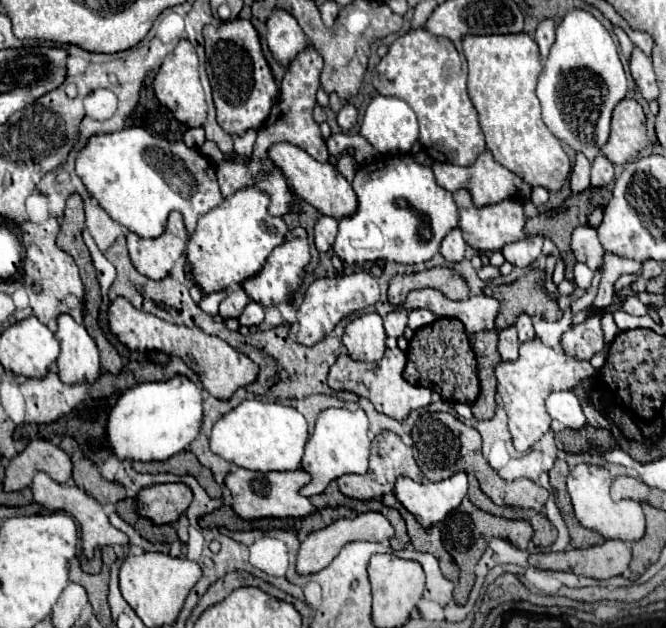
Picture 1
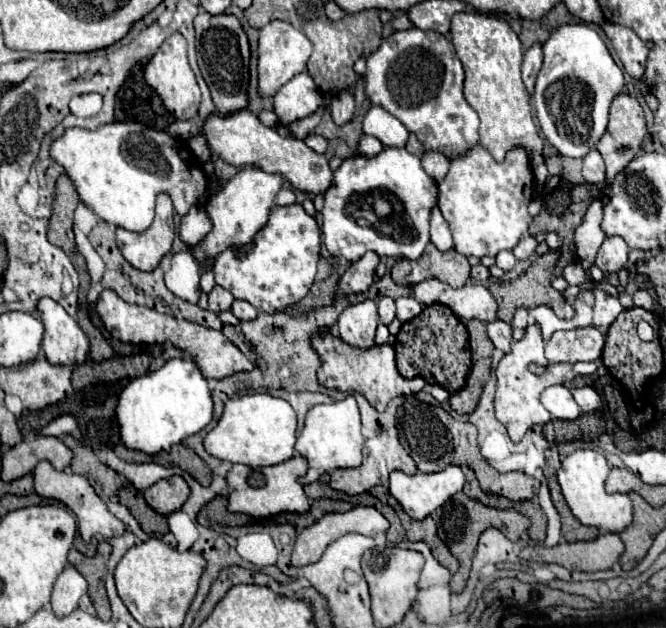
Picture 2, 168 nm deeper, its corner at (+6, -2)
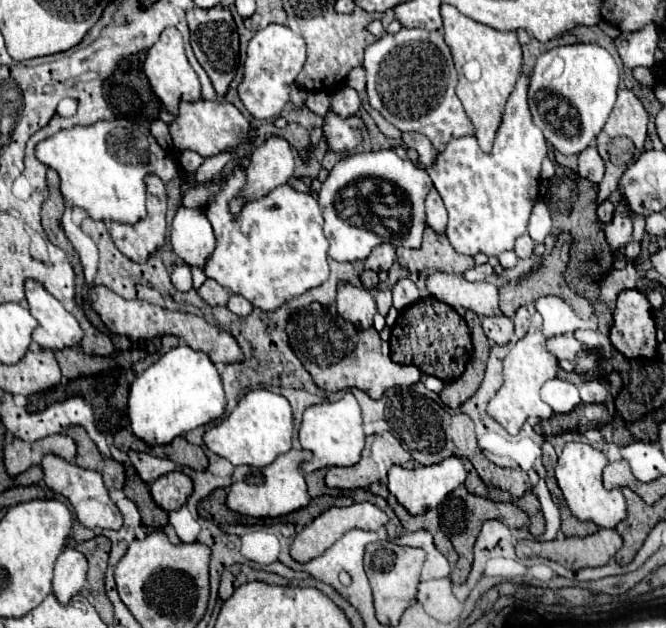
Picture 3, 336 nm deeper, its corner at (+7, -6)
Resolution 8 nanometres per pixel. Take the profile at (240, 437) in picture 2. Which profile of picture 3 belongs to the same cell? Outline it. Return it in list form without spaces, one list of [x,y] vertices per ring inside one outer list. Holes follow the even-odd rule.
[[[257,389],[249,391],[229,413],[229,417],[225,417],[219,425],[211,427],[203,435],[203,441],[213,453],[231,461],[235,467],[237,465],[267,467],[279,455],[291,449],[291,437],[293,437],[293,417],[289,401],[283,395],[271,393],[267,389]]]

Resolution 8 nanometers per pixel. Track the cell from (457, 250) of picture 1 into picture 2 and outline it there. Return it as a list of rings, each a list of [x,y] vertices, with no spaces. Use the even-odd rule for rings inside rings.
[[[438,207],[432,209],[432,217],[430,217],[430,241],[440,249],[440,251],[448,251],[454,247],[452,243],[452,233],[448,229],[448,223],[444,221],[442,213]]]

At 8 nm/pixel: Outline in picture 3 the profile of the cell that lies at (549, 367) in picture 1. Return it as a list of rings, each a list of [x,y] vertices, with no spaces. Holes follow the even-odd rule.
[[[539,313],[533,315],[531,319],[531,325],[529,325],[529,331],[523,339],[519,339],[511,351],[507,353],[505,357],[505,363],[503,363],[503,387],[497,391],[497,395],[489,401],[489,407],[487,407],[487,413],[499,423],[503,425],[511,435],[517,435],[519,429],[523,427],[523,423],[531,417],[537,417],[537,419],[549,419],[553,415],[551,407],[547,407],[541,397],[539,397],[539,389],[543,387],[545,381],[549,379],[555,379],[557,373],[559,373],[559,363],[557,359],[547,353],[545,349],[545,337],[541,333],[541,317]]]

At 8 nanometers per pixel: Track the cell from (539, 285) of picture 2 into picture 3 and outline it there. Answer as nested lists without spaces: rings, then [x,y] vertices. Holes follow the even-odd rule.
[[[561,233],[561,235],[557,237],[557,241],[555,241],[553,251],[543,257],[541,267],[539,267],[537,271],[533,271],[531,275],[523,277],[523,279],[517,281],[517,283],[505,283],[505,285],[499,287],[499,309],[501,309],[503,315],[513,317],[519,307],[529,305],[529,303],[535,303],[539,297],[545,297],[545,295],[561,297],[563,301],[567,301],[567,303],[573,307],[573,311],[575,311],[581,319],[589,319],[589,317],[593,315],[593,307],[589,305],[589,301],[583,299],[583,297],[579,297],[579,295],[575,295],[575,293],[571,293],[571,289],[565,285],[563,271],[565,271],[565,267],[567,267],[565,259],[569,259],[569,245],[571,245],[571,235],[569,235],[569,233]]]

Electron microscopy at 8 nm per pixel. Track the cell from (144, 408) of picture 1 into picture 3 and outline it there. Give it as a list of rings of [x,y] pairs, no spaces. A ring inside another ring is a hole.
[[[179,345],[165,353],[157,363],[145,369],[129,391],[127,417],[131,433],[147,445],[167,445],[175,437],[203,427],[219,419],[225,411],[225,395],[217,367],[201,351],[193,351],[187,345]]]

